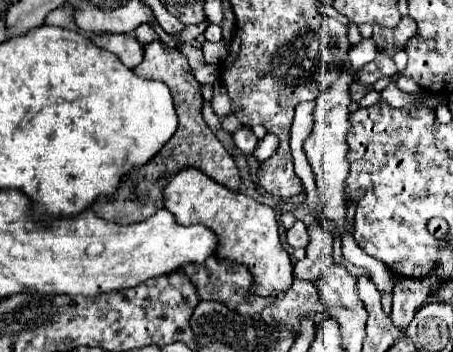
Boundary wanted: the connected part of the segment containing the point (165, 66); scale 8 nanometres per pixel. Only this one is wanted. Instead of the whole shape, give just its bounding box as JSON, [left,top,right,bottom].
[93,39,239,223]

